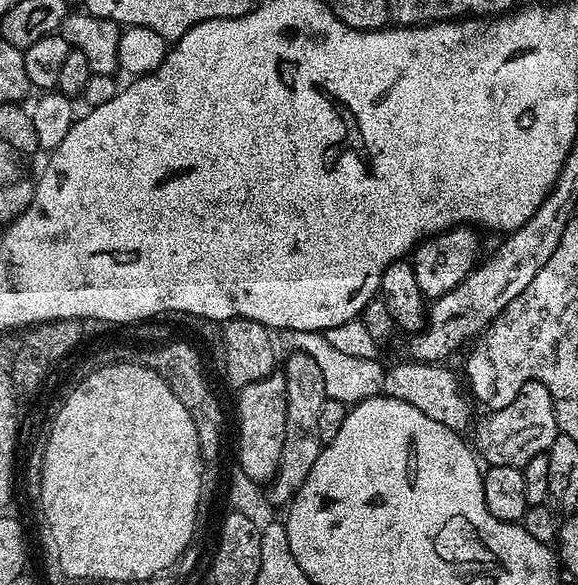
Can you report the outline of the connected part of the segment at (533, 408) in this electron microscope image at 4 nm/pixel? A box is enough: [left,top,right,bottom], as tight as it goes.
[474,382,558,467]

